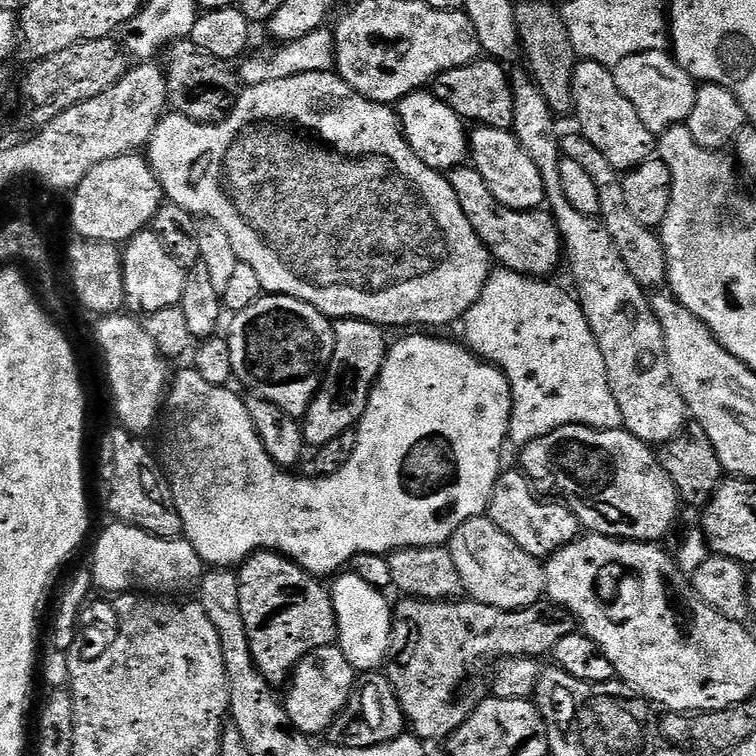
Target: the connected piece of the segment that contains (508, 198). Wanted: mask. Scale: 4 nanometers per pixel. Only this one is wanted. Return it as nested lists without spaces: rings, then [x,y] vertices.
[[[476,126],[470,132],[470,164],[478,170],[490,188],[490,194],[502,202],[502,206],[513,208],[519,212],[530,212],[539,209],[545,203],[542,174],[534,162],[530,162],[530,154],[522,150],[515,135],[509,130]]]

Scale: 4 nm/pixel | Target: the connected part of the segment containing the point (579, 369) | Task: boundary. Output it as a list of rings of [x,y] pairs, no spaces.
[[[497,267],[488,273],[480,296],[462,318],[467,347],[488,363],[495,364],[510,382],[512,416],[508,419],[508,440],[516,446],[529,444],[567,424],[620,428],[624,422],[622,410],[618,410],[618,402],[614,402],[610,390],[602,350],[598,350],[598,342],[586,322],[584,307],[575,295],[567,296],[562,289],[548,283],[552,282]]]

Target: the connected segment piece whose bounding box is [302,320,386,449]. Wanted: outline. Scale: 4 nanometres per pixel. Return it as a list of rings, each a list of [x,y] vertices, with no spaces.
[[[336,320],[332,333],[334,346],[332,358],[326,364],[326,375],[321,379],[320,389],[302,417],[305,445],[313,449],[338,438],[338,434],[353,431],[359,425],[386,355],[386,332],[381,325],[365,320]]]

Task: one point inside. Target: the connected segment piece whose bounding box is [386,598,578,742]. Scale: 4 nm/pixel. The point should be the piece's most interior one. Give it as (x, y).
(441, 652)

